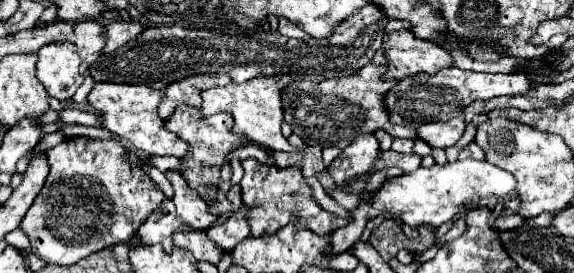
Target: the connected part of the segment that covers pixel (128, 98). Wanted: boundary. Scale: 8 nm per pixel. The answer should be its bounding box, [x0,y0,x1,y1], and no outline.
[88,82,188,158]

